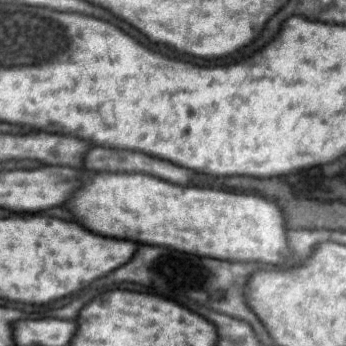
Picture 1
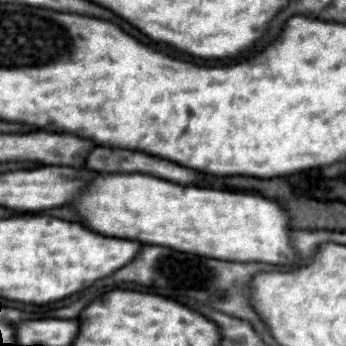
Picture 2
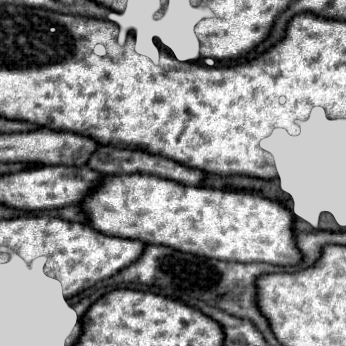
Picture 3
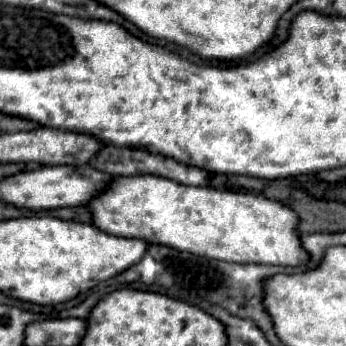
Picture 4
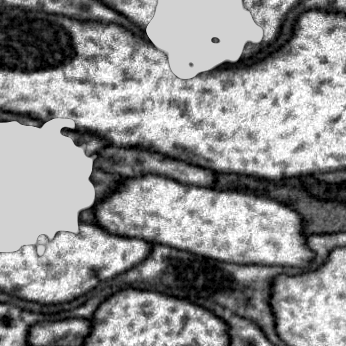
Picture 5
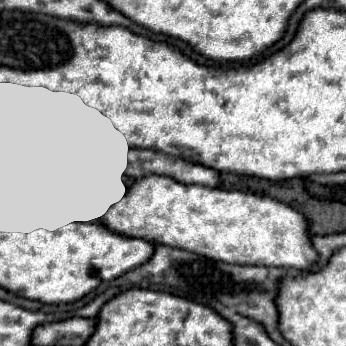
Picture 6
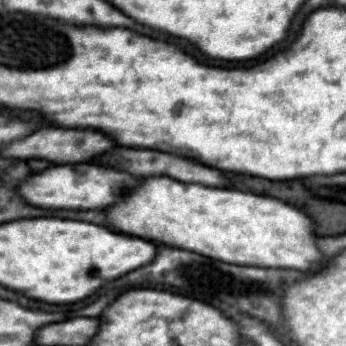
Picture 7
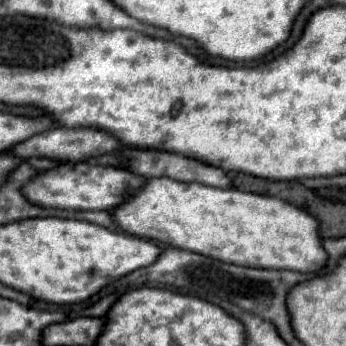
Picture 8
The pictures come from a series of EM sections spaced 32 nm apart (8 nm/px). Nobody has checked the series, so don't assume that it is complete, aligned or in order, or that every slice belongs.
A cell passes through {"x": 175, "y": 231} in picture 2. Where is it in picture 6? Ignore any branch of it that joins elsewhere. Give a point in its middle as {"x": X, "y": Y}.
{"x": 235, "y": 227}

